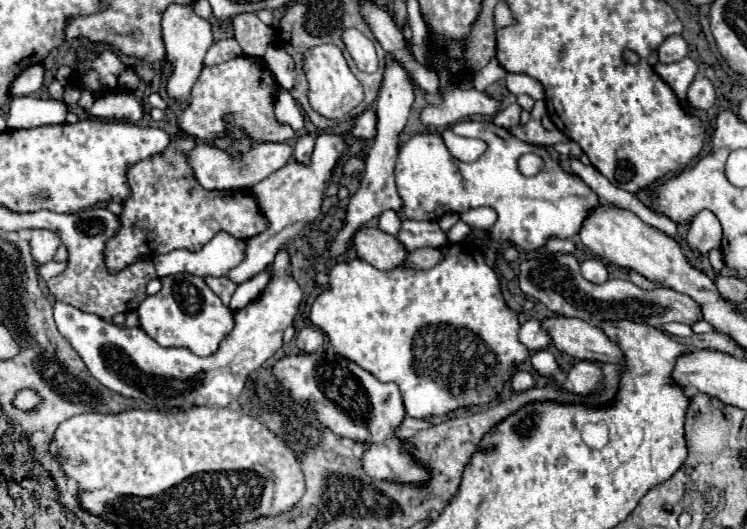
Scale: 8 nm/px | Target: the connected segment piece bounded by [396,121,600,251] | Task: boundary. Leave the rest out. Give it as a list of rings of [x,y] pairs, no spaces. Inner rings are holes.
[[[462,121],[462,123],[458,123],[458,127],[454,131],[462,137],[466,135],[466,137],[484,139],[488,143],[488,149],[484,151],[484,155],[478,161],[464,163],[450,155],[450,151],[446,149],[446,145],[438,133],[414,135],[408,143],[404,143],[400,147],[398,161],[396,161],[396,187],[398,187],[398,195],[402,199],[402,209],[396,213],[402,221],[404,219],[440,221],[448,213],[462,213],[466,209],[488,205],[488,207],[496,209],[496,213],[498,213],[496,225],[488,231],[490,241],[512,243],[524,251],[534,251],[534,249],[540,249],[550,237],[564,237],[564,239],[576,237],[580,233],[580,227],[584,225],[584,219],[588,219],[588,215],[600,205],[600,197],[580,177],[564,171],[560,167],[560,163],[550,157],[550,153],[546,149],[536,149],[534,145],[528,145],[528,143],[516,139],[510,131],[494,125],[492,121],[466,121],[466,127]],[[524,153],[536,153],[544,159],[544,169],[540,173],[536,173],[534,177],[526,177],[518,169],[518,159]]]

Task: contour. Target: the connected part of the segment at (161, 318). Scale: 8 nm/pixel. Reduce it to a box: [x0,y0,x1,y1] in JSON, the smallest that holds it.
[136,273,234,357]

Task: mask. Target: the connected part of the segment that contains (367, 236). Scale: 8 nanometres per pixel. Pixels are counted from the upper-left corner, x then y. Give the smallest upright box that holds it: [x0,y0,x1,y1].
[352,227,408,271]

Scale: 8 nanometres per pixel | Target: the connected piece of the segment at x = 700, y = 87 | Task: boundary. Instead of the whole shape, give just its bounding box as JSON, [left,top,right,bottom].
[688,77,716,109]

